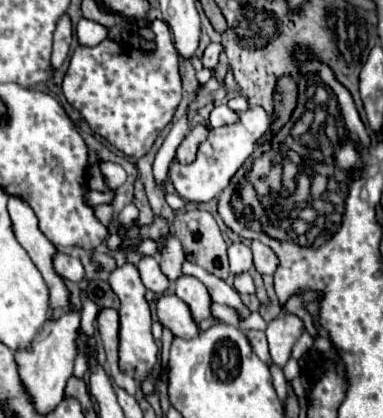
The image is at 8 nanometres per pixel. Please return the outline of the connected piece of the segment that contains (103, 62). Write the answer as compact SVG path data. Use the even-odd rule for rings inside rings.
M158 20L156 52L150 54L130 50L112 40L104 40L92 48L78 46L70 58L62 90L66 100L84 116L96 134L126 156L144 156L162 128L172 120L182 98L178 52L172 44L168 24Z

